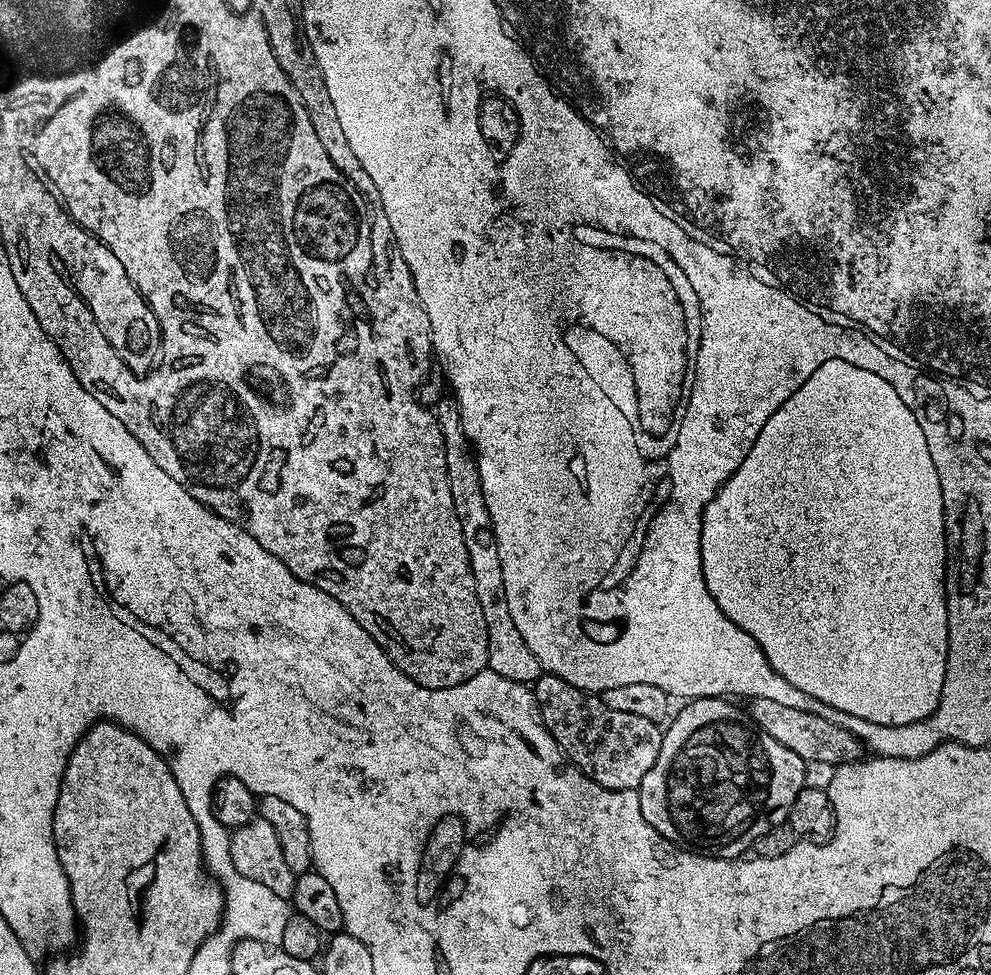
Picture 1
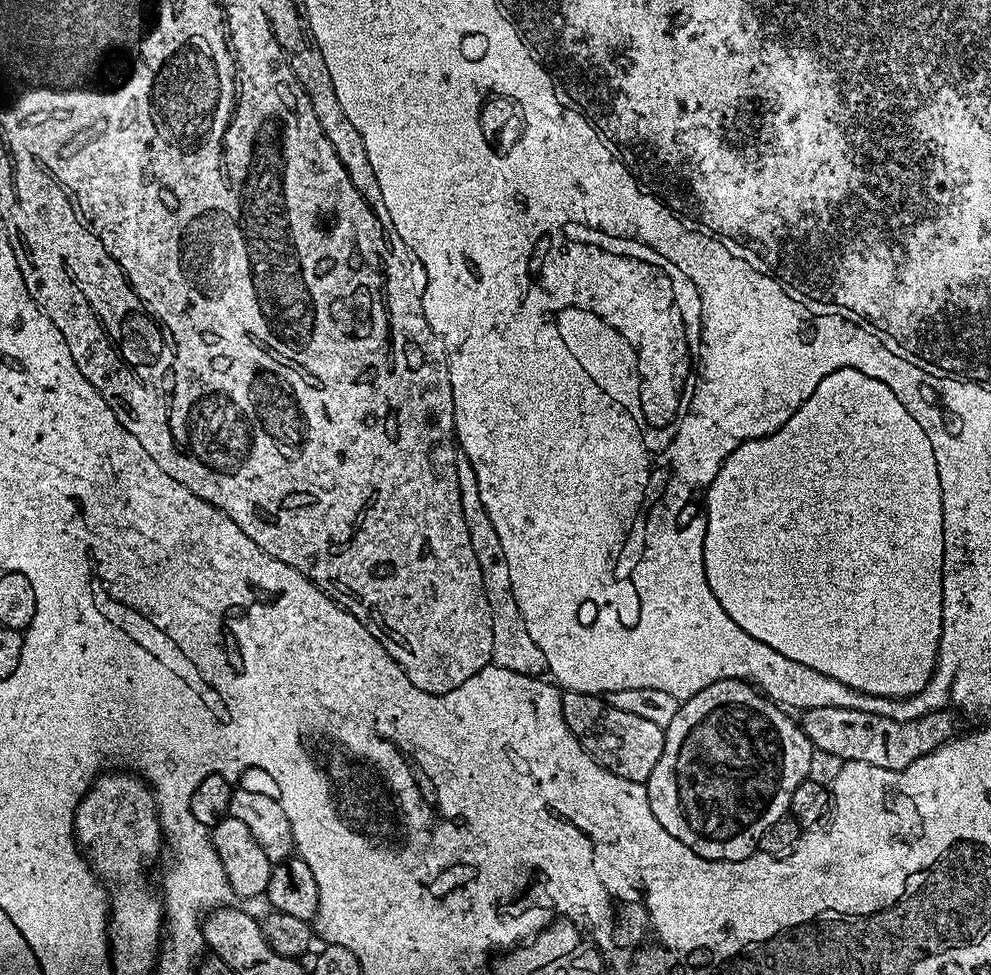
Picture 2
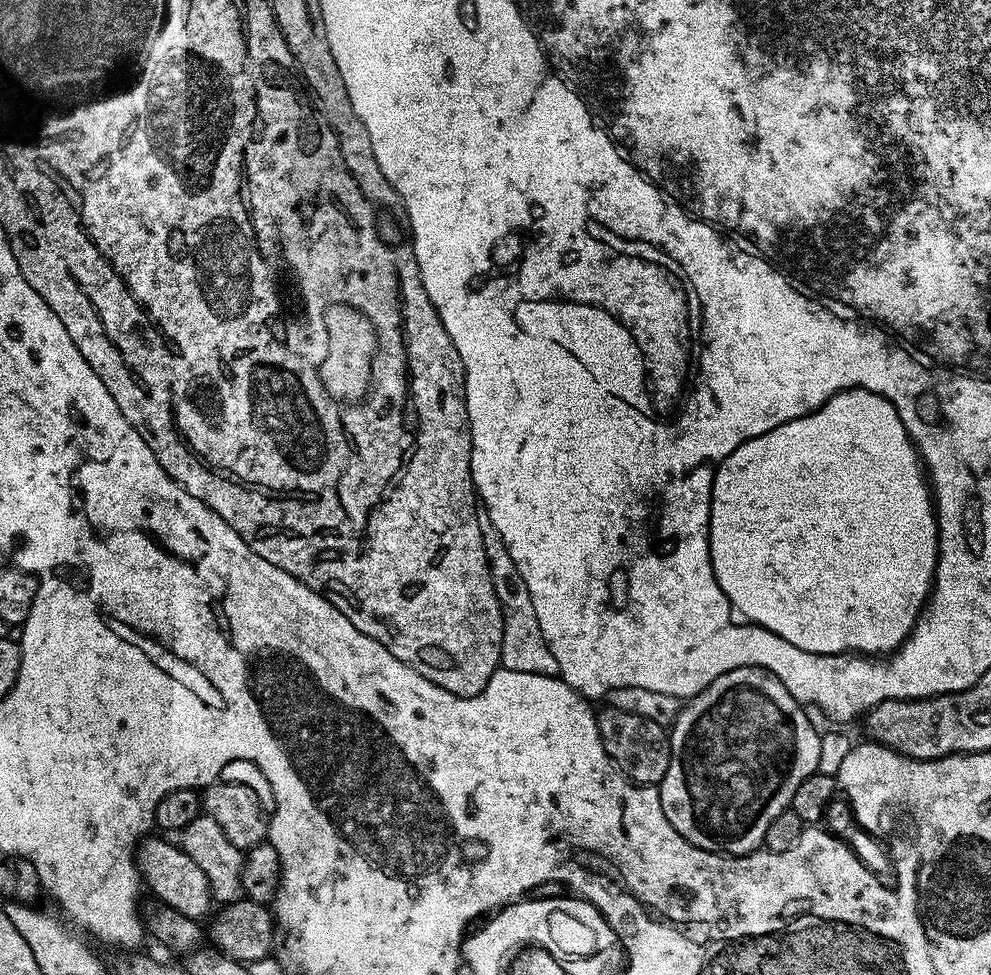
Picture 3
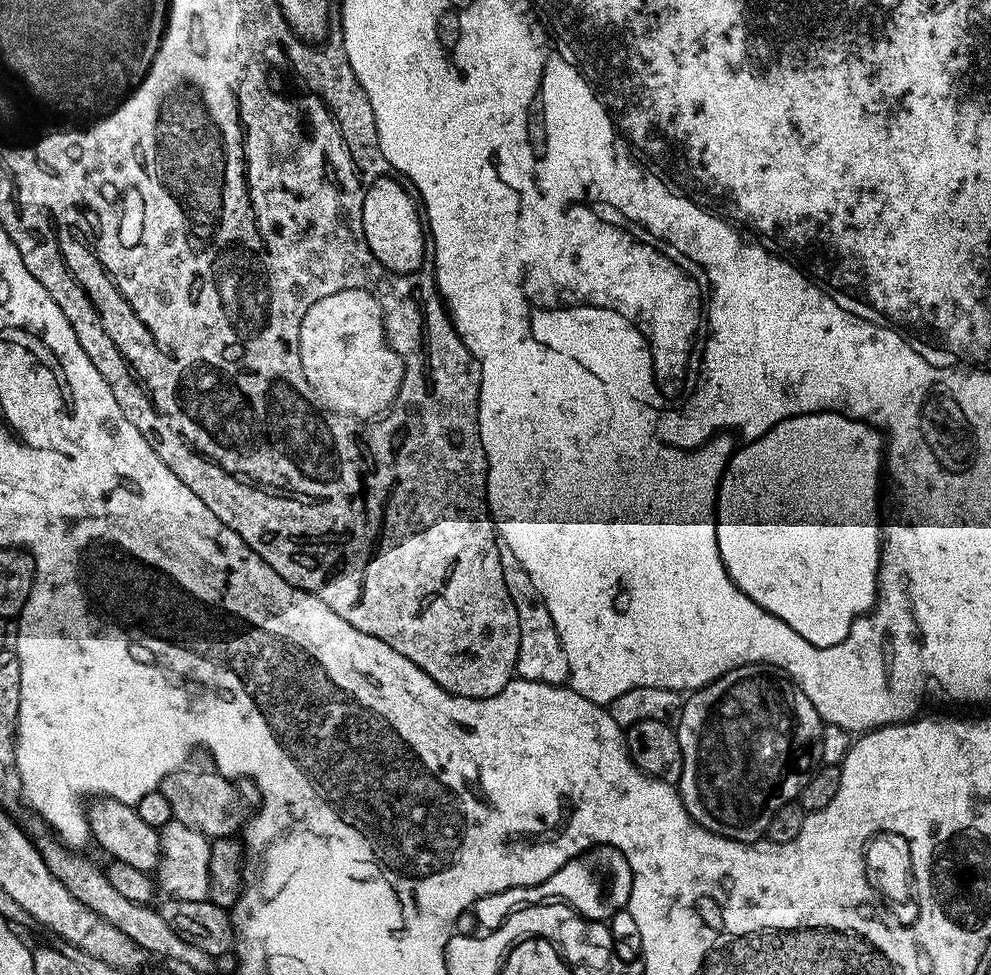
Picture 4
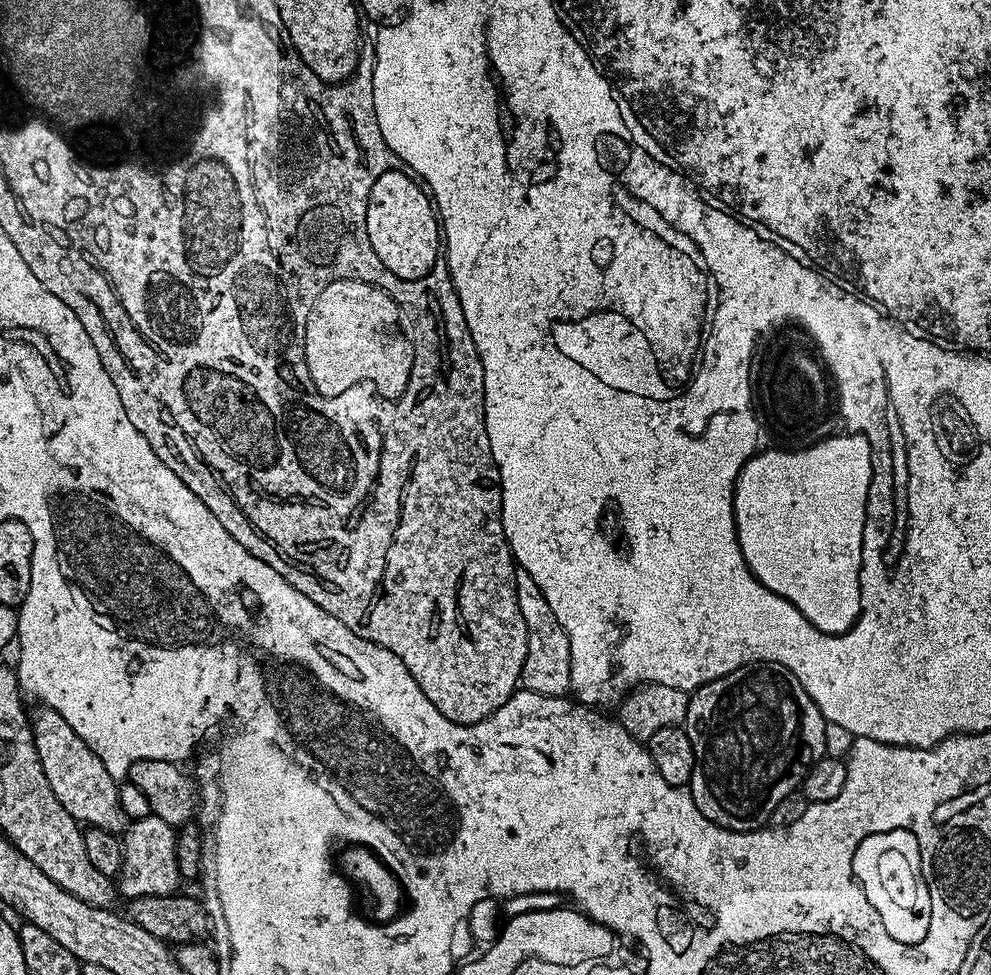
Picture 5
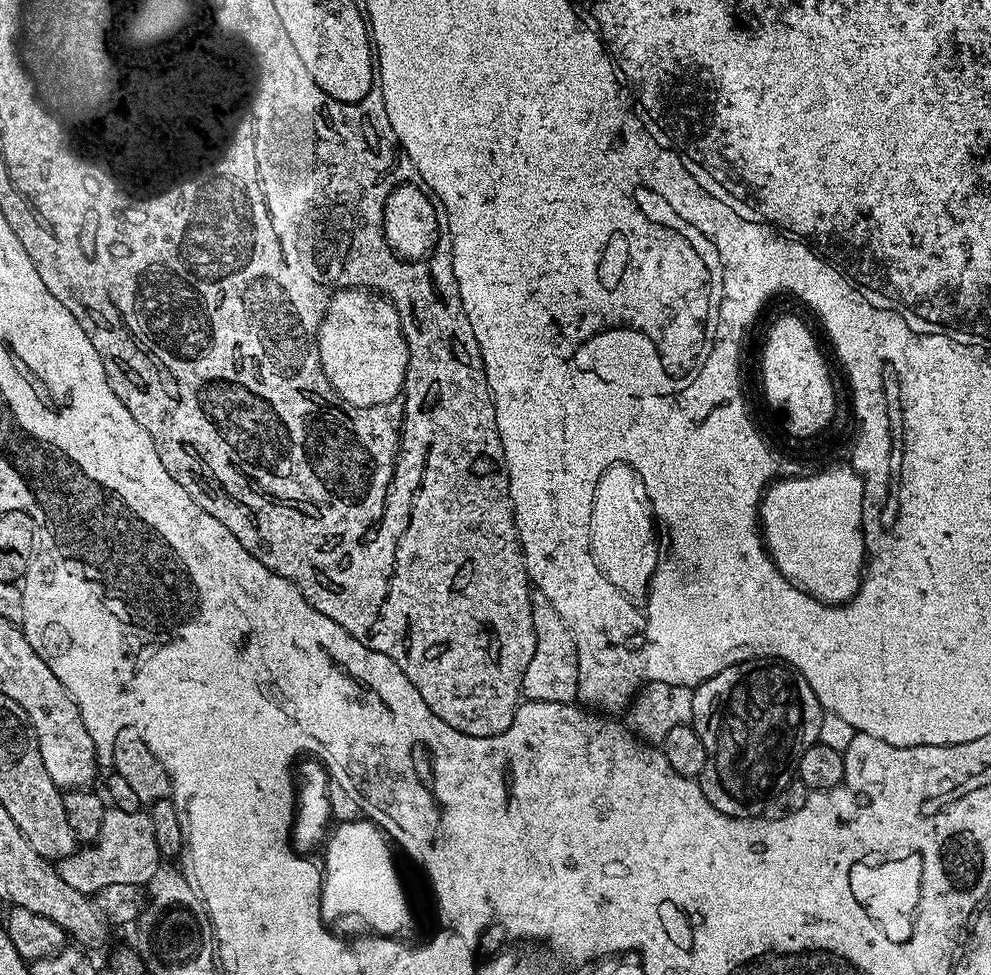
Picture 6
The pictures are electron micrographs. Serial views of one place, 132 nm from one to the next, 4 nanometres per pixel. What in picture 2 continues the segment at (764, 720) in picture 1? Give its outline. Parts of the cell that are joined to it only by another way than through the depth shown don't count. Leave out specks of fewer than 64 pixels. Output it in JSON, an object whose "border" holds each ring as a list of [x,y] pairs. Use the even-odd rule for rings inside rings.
{"border":[[[830,706],[809,708],[798,723],[817,752],[834,754],[841,762],[870,762],[882,770],[902,770],[957,735],[956,720],[948,710],[931,712],[916,720],[876,720],[864,712],[832,712]]]}

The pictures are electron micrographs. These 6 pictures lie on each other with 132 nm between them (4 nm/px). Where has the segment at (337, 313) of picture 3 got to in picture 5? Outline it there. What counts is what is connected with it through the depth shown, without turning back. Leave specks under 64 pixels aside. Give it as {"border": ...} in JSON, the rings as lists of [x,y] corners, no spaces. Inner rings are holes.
{"border":[[[342,279],[328,284],[313,302],[306,324],[307,369],[320,394],[334,397],[355,383],[368,383],[380,397],[396,401],[409,384],[413,348],[388,340],[388,332],[399,325],[398,304],[376,285]]]}

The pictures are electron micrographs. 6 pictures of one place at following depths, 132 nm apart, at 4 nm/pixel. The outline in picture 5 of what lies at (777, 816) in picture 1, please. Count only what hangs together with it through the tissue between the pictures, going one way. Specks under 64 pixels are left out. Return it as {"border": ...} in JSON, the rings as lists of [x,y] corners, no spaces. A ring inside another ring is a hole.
{"border":[[[748,664],[697,688],[691,693],[682,727],[690,738],[690,746],[694,746],[696,765],[690,795],[698,810],[710,822],[735,832],[765,827],[774,806],[786,794],[797,791],[804,783],[808,767],[825,756],[825,723],[804,684],[780,664]]]}

